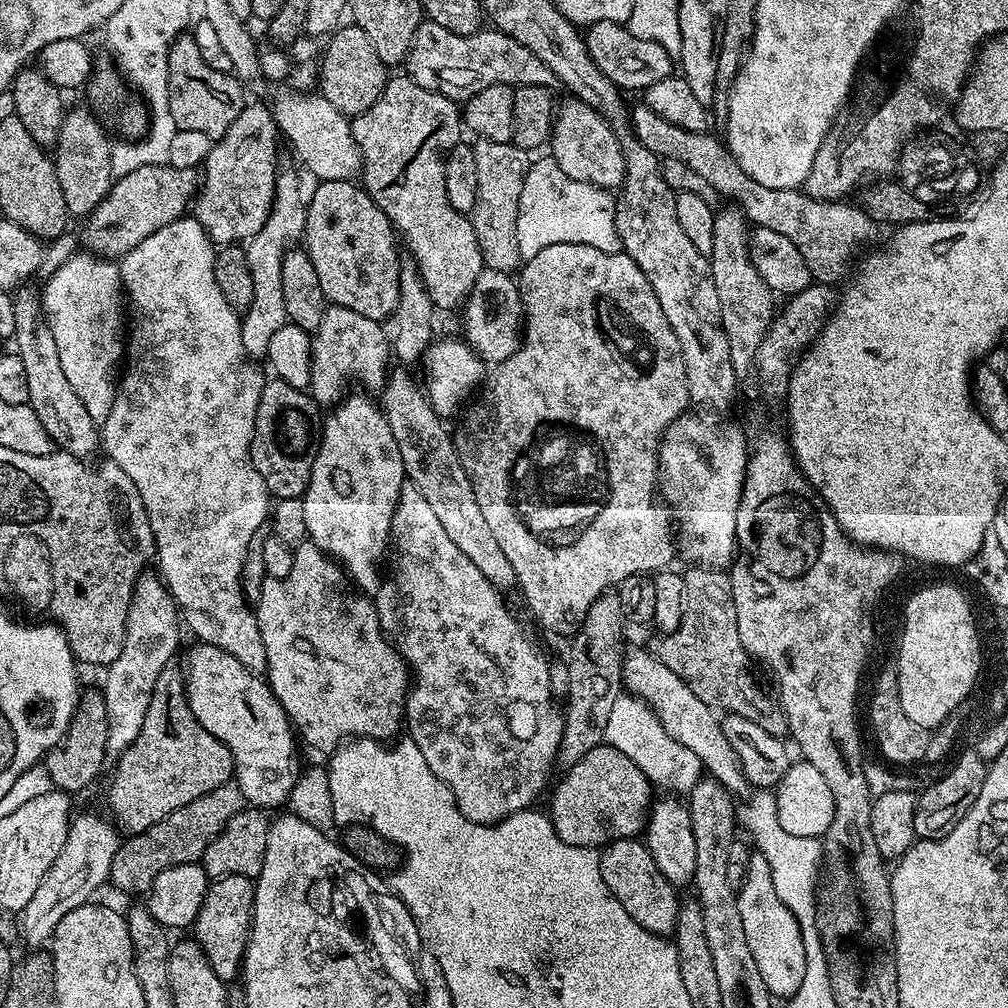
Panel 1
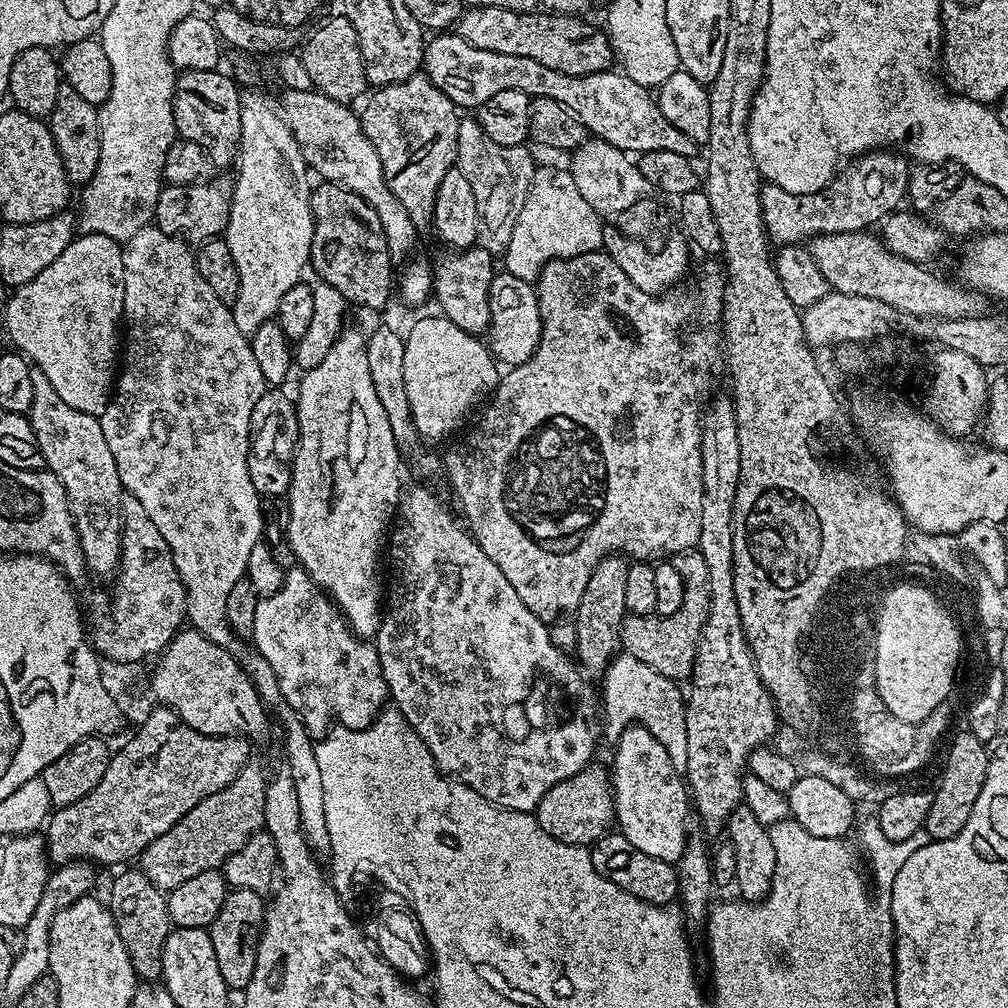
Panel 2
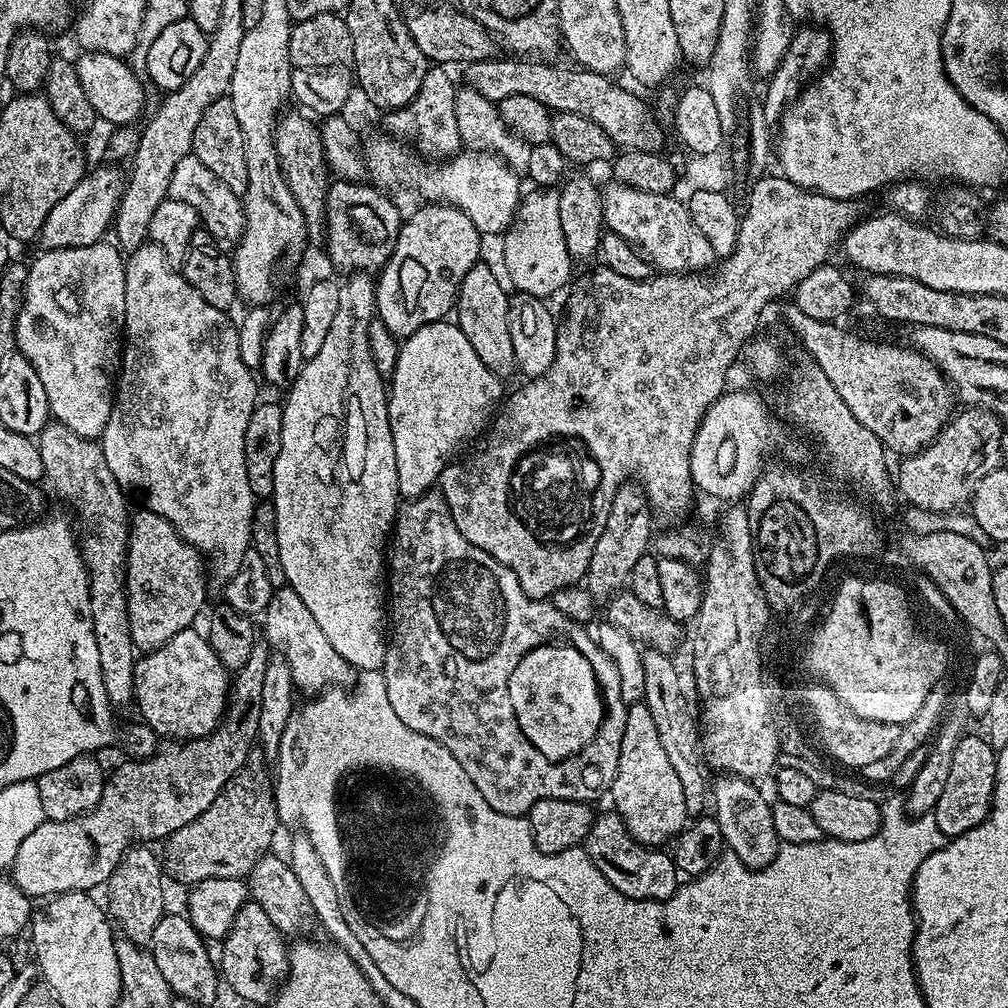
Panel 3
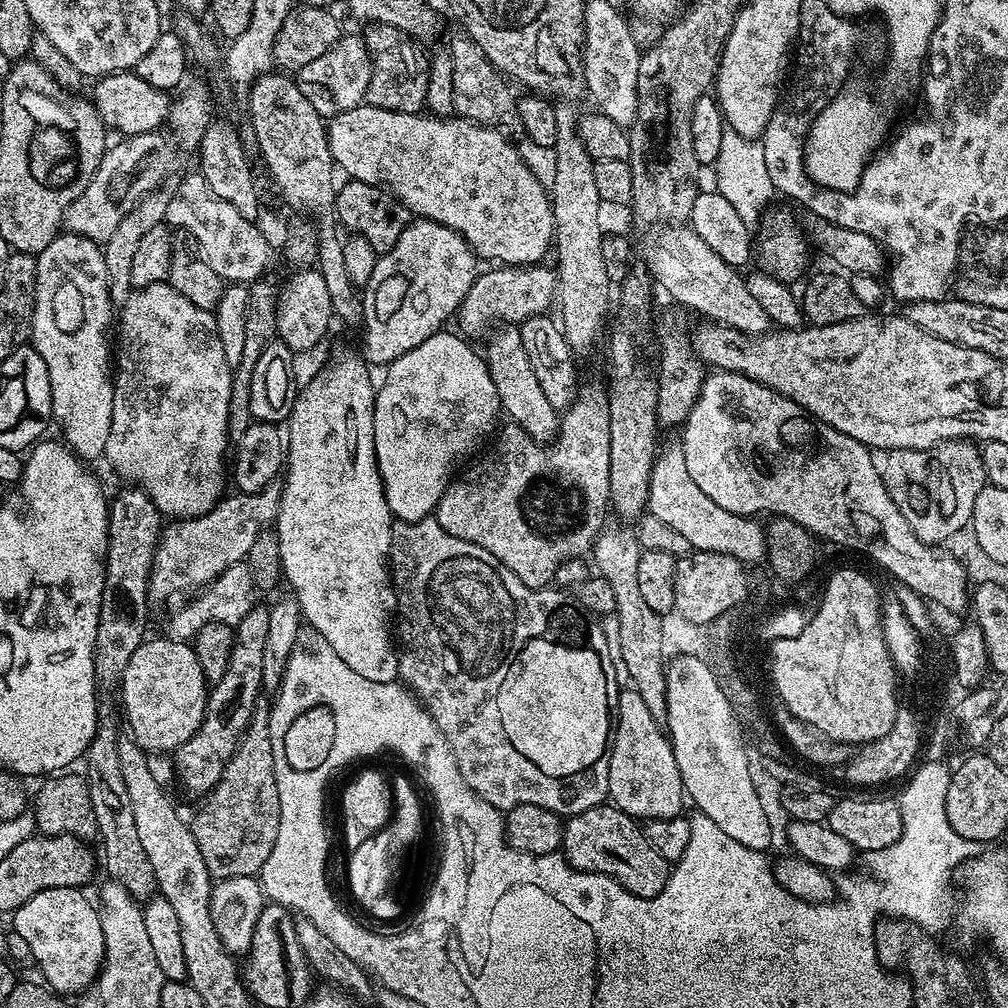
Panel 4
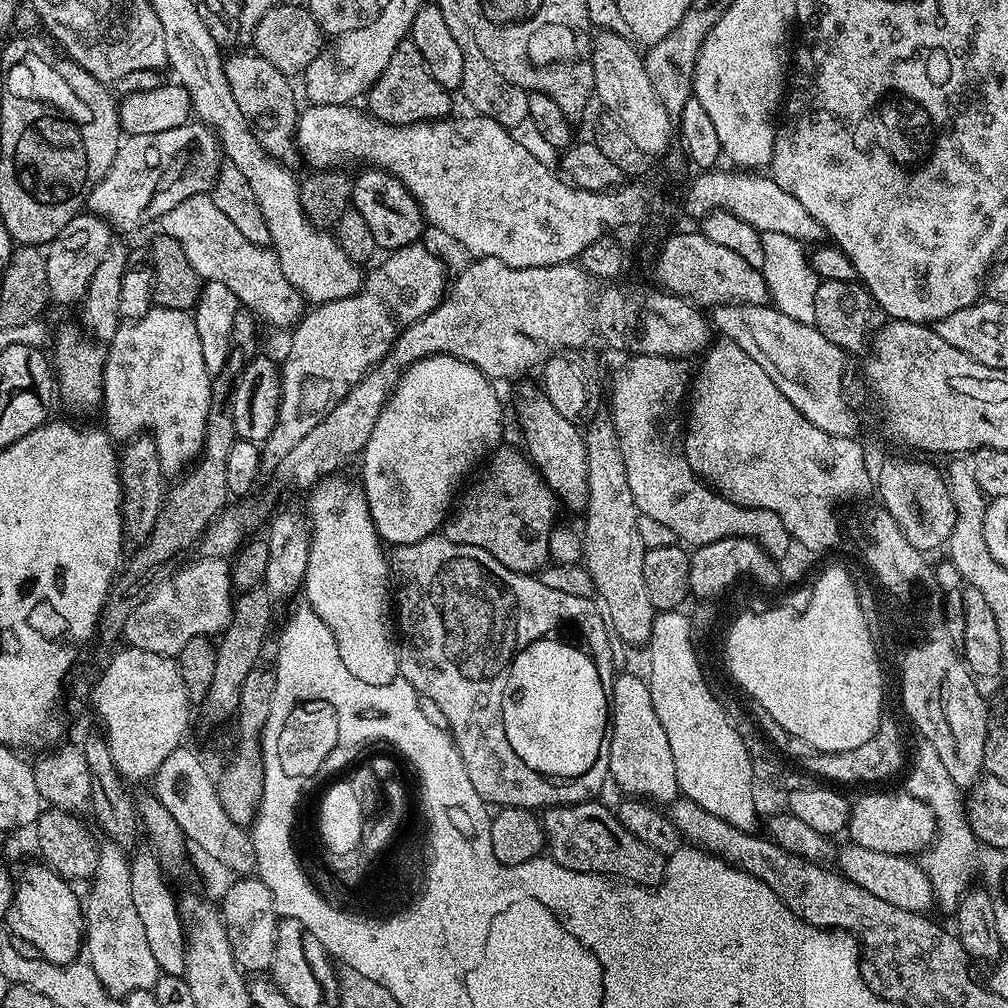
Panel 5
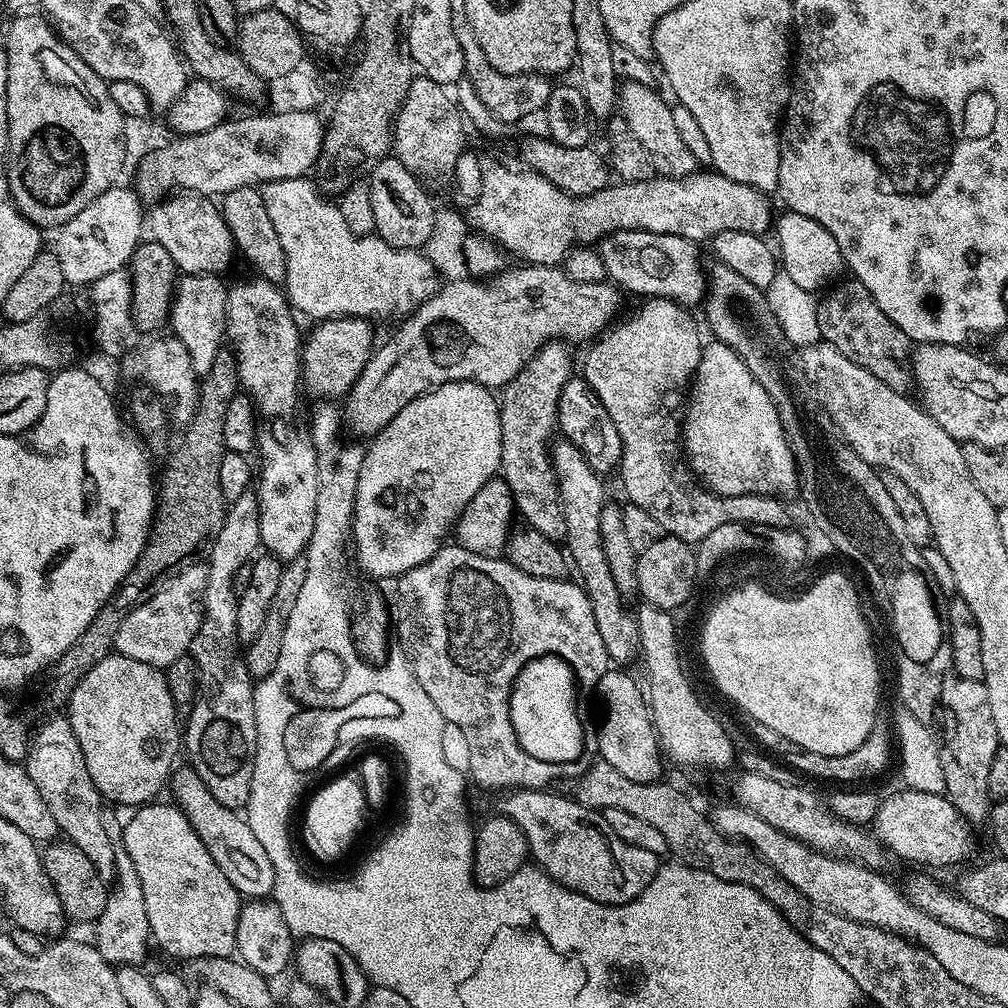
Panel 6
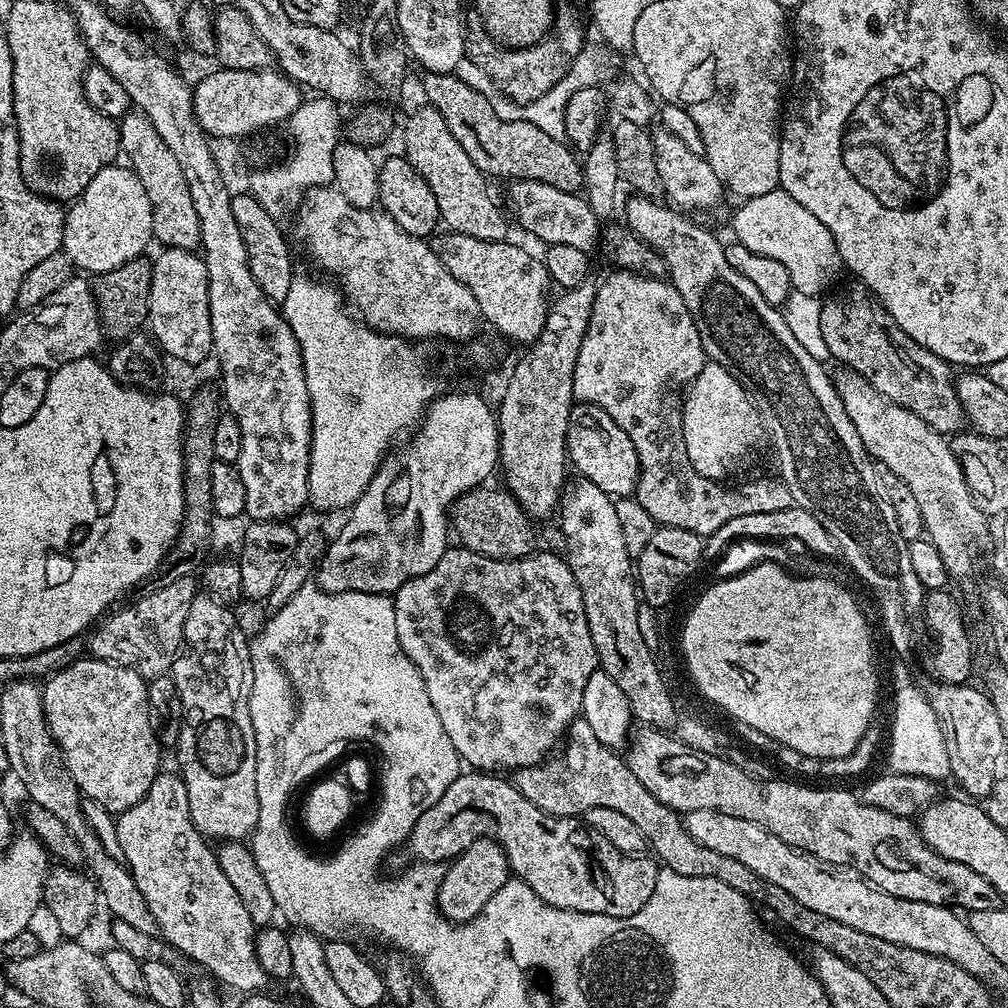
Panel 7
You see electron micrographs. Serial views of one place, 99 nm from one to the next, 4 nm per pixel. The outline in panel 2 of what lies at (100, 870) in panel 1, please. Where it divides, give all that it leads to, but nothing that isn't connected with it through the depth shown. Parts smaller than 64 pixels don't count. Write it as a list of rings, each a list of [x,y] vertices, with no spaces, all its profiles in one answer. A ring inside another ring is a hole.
[[[74,860],[63,866],[57,867],[49,875],[42,898],[38,902],[38,910],[30,914],[30,922],[24,924],[25,942],[21,953],[13,955],[10,974],[6,978],[6,990],[3,995],[8,999],[8,1004],[15,1006],[18,998],[34,986],[42,977],[49,975],[48,963],[50,962],[50,926],[58,914],[58,910],[66,910],[74,902],[93,891],[92,883],[96,880],[97,869],[91,863],[83,860]]]

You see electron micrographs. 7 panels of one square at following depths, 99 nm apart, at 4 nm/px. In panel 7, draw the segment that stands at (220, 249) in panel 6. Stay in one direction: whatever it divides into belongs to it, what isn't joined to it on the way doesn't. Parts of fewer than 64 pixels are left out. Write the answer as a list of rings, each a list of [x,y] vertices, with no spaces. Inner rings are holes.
[[[129,111],[128,115],[119,121],[118,127],[123,155],[128,155],[127,163],[132,171],[138,174],[142,186],[146,186],[146,194],[150,198],[153,237],[169,248],[199,249],[198,213],[194,210],[194,198],[190,198],[190,186],[186,186],[186,174],[182,174],[182,166],[178,166],[178,158],[174,158],[170,146],[162,142],[158,130],[154,130],[143,112]]]

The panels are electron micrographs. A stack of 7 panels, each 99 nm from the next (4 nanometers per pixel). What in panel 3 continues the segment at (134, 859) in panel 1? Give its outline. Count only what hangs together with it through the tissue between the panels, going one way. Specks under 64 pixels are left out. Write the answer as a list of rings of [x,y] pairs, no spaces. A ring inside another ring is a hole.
[[[252,747],[246,762],[222,786],[218,798],[210,806],[210,810],[202,810],[194,822],[186,822],[182,830],[178,830],[172,836],[167,837],[162,851],[162,867],[169,877],[181,880],[185,886],[191,886],[206,878],[244,878],[258,862],[260,856],[269,851],[272,839],[276,836],[276,824],[278,825],[278,811],[276,808],[276,793],[274,791],[274,776],[270,771],[269,761],[264,759],[264,753],[259,747]]]

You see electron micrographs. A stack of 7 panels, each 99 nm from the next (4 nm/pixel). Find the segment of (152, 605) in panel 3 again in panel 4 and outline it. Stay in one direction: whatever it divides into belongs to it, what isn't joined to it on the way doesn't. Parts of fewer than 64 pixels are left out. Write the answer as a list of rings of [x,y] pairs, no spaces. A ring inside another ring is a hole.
[[[275,482],[266,486],[266,490],[258,494],[228,494],[204,516],[176,518],[165,523],[154,550],[152,571],[148,573],[149,601],[156,603],[157,600],[158,603],[164,604],[167,600],[179,601],[181,598],[191,597],[215,582],[230,566],[247,561],[250,546],[254,546],[258,534],[262,534],[262,530],[275,525],[281,491],[281,485]]]

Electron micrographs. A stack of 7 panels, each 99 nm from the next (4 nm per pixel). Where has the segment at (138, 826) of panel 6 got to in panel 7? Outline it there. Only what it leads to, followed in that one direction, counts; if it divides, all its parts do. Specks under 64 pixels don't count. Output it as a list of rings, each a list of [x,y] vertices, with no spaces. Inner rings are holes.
[[[162,770],[150,782],[150,790],[130,810],[116,816],[116,833],[118,834],[119,855],[131,872],[138,890],[142,890],[142,898],[146,898],[146,906],[150,906],[150,914],[160,927],[160,936],[173,948],[187,956],[193,965],[201,964],[210,975],[229,984],[239,994],[260,994],[270,984],[266,970],[258,962],[256,953],[257,925],[252,923],[250,914],[246,914],[246,906],[242,906],[242,898],[238,898],[238,890],[230,886],[226,874],[222,874],[222,866],[216,861],[216,852],[209,841],[194,826],[190,818],[190,798],[186,794],[186,782],[175,771]]]

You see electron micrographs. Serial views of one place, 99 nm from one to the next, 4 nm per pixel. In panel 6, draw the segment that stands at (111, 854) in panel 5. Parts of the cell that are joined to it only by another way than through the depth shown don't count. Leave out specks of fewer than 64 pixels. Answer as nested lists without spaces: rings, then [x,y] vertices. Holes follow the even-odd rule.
[[[122,818],[116,822],[116,828],[112,832],[105,829],[105,833],[110,837],[110,846],[115,854],[115,877],[113,879],[106,906],[103,907],[102,914],[94,922],[96,937],[94,943],[97,950],[102,954],[108,964],[113,966],[134,965],[140,966],[150,948],[151,932],[149,930],[149,919],[146,918],[145,899],[142,897],[142,886],[138,879],[138,872],[134,869],[134,862],[125,850],[124,842],[124,822]]]

